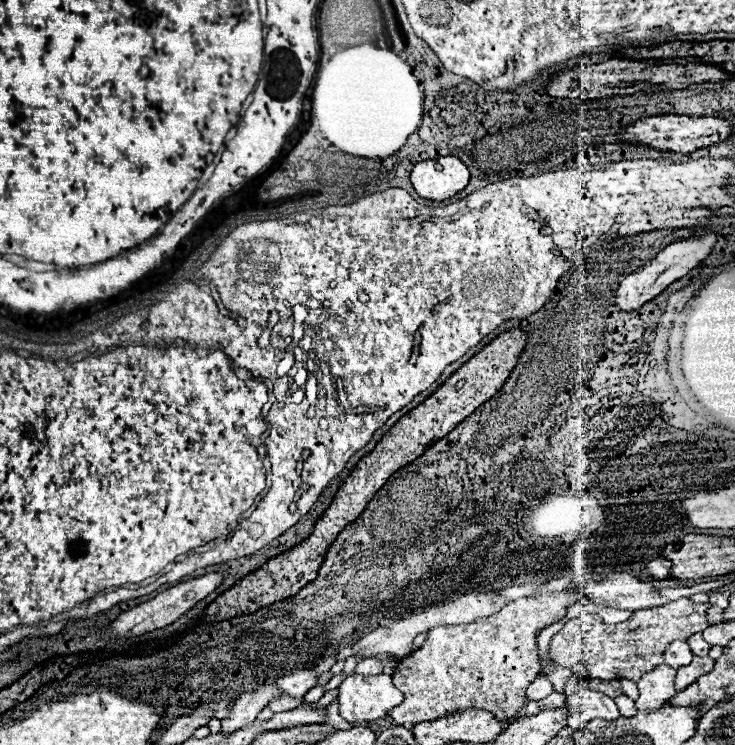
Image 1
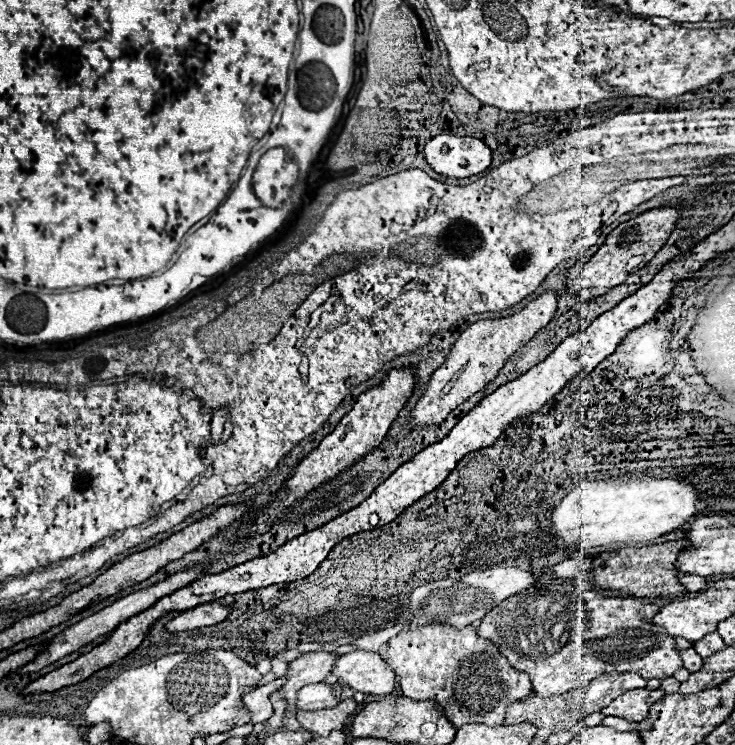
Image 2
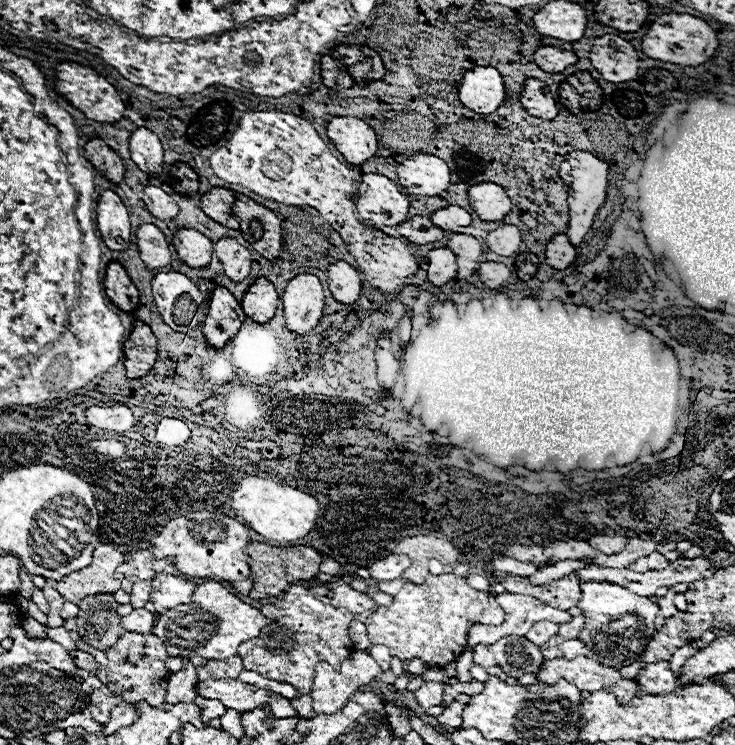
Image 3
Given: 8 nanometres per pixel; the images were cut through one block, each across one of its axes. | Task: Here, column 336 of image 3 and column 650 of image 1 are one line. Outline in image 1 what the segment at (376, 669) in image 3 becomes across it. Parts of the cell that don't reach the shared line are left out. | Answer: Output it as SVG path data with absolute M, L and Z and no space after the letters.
M664 664L654 666L654 670L644 674L642 680L638 682L638 690L640 690L640 698L636 700L638 710L658 710L670 698L674 698L676 694L674 678L676 678L676 670Z

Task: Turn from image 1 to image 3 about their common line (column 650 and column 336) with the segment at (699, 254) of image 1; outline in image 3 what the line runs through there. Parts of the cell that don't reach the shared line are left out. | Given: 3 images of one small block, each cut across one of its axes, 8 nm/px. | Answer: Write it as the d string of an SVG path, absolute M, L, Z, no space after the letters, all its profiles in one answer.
M336 260L328 266L328 288L332 296L342 304L354 304L362 294L360 272L344 260Z

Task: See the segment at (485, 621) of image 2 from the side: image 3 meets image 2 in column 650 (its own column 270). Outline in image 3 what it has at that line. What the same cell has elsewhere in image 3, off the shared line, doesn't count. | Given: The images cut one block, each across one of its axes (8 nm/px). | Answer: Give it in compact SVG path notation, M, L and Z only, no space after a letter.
M290 584L280 596L264 600L270 604L260 606L260 610L274 622L262 630L260 638L240 646L238 654L244 662L244 668L254 670L268 680L292 684L300 694L310 694L316 662L330 662L334 668L338 668L352 652L348 628L354 616L344 608L334 608L329 601L326 596L314 596L300 584Z

